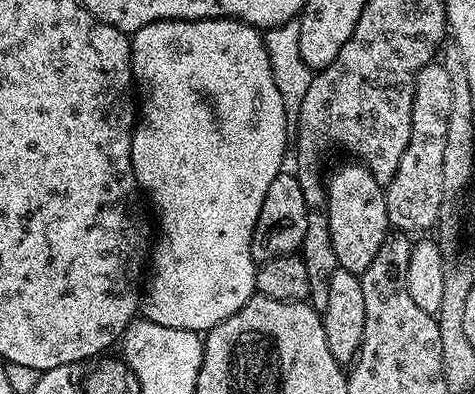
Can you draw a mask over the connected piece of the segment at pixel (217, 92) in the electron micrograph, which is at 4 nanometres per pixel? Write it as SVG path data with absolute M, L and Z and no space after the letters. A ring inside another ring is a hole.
M228 17L204 21L158 21L130 34L130 39L131 76L141 98L135 131L131 135L133 175L146 200L150 204L151 201L155 204L155 213L159 216L157 240L149 257L151 290L148 293L146 290L142 294L141 313L146 320L161 323L161 327L177 327L181 331L193 331L203 335L208 329L217 327L225 319L229 319L229 315L236 313L255 293L257 262L251 254L253 227L257 223L257 215L261 215L261 203L265 203L265 191L269 191L269 183L273 183L273 179L277 179L277 175L285 169L283 156L287 153L287 128L289 128L285 103L281 103L281 91L277 91L277 83L273 81L273 67L269 65L269 51L265 51L263 33L254 25L234 21Z

